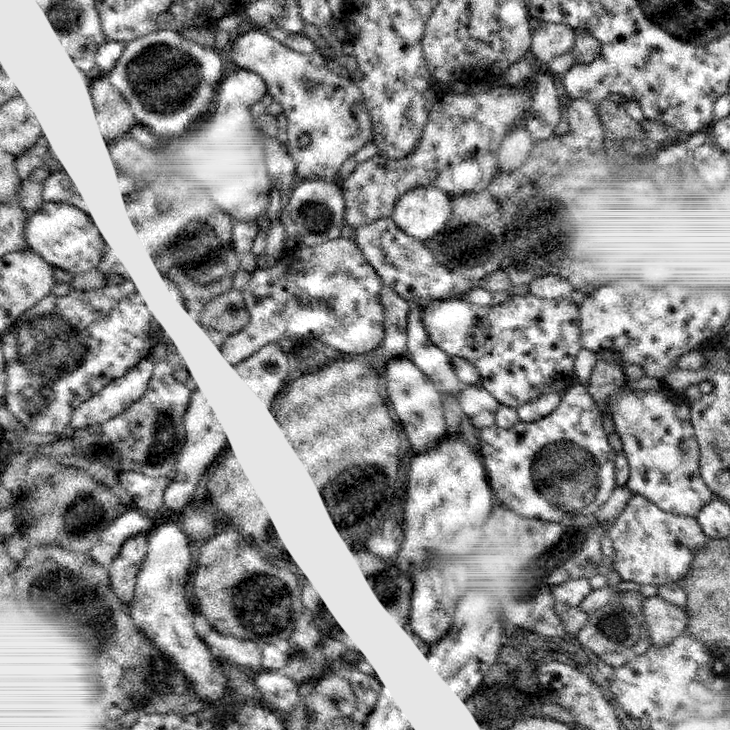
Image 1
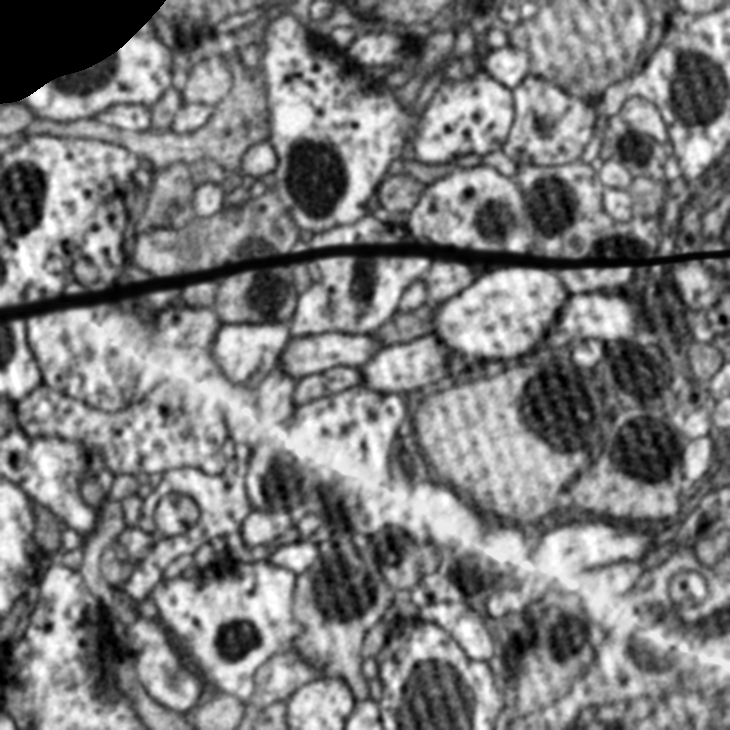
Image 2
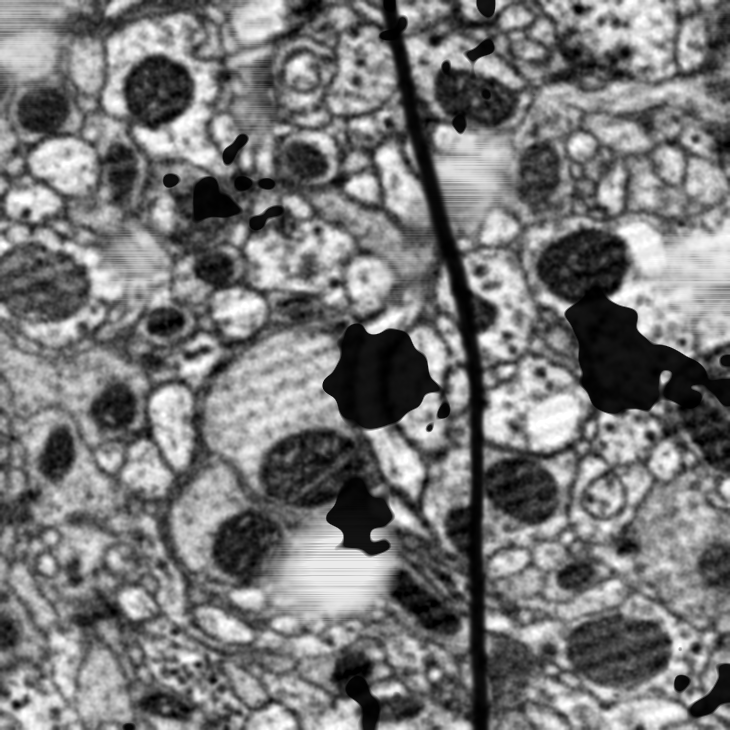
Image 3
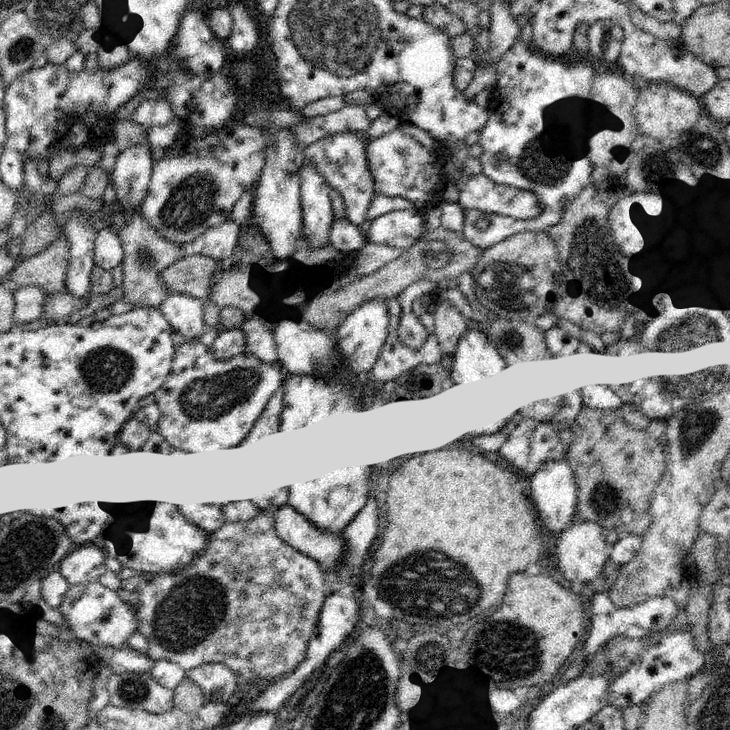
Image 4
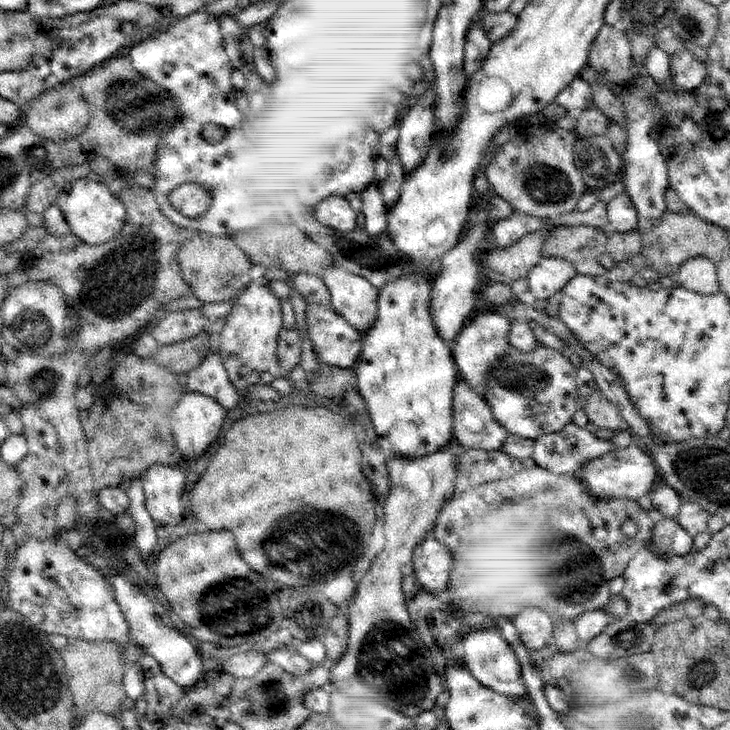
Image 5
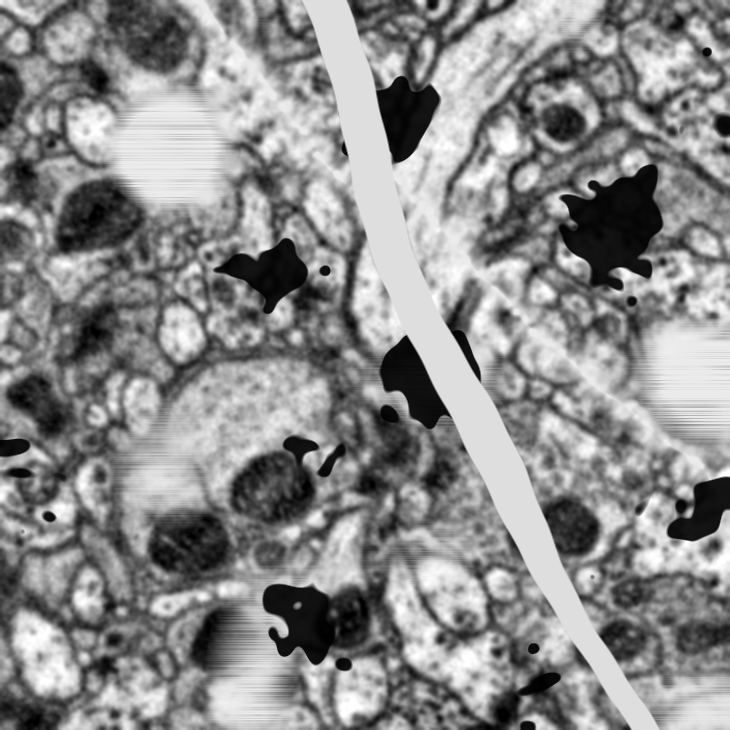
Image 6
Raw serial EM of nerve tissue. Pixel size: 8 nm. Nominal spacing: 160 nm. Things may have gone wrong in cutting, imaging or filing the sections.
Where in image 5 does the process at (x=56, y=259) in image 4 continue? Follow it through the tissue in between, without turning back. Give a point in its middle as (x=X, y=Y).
(x=681, y=237)

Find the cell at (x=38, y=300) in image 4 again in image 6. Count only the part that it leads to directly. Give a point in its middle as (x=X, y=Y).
(x=701, y=241)

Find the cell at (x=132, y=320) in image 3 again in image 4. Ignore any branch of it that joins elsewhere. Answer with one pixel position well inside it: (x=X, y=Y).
(x=594, y=395)

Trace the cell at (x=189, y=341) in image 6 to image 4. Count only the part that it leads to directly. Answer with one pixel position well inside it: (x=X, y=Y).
(x=552, y=491)

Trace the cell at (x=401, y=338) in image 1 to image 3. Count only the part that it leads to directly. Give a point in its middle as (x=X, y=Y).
(x=363, y=188)

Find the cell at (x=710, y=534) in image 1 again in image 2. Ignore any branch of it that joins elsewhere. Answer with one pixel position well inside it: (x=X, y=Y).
(x=507, y=63)

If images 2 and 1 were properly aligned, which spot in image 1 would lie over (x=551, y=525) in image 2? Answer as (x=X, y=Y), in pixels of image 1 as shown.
(x=193, y=507)

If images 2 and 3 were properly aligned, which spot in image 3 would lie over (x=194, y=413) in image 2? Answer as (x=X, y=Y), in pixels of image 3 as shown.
(x=380, y=88)

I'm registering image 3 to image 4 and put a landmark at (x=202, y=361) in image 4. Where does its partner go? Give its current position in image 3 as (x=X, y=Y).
(x=483, y=271)

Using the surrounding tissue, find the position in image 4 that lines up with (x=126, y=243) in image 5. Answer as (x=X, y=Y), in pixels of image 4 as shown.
(x=603, y=250)

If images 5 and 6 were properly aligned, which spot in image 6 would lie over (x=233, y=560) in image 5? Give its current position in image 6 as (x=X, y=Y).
(x=205, y=494)

